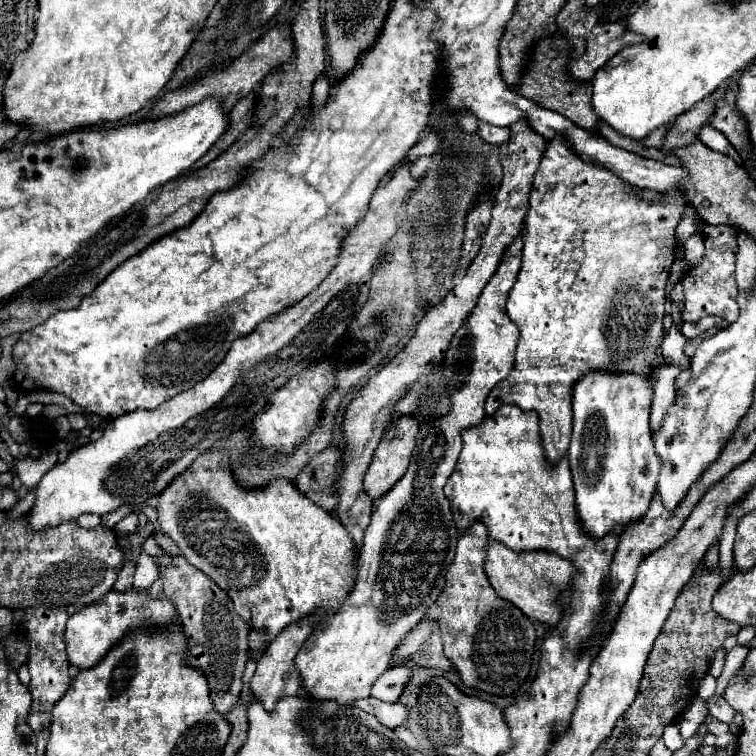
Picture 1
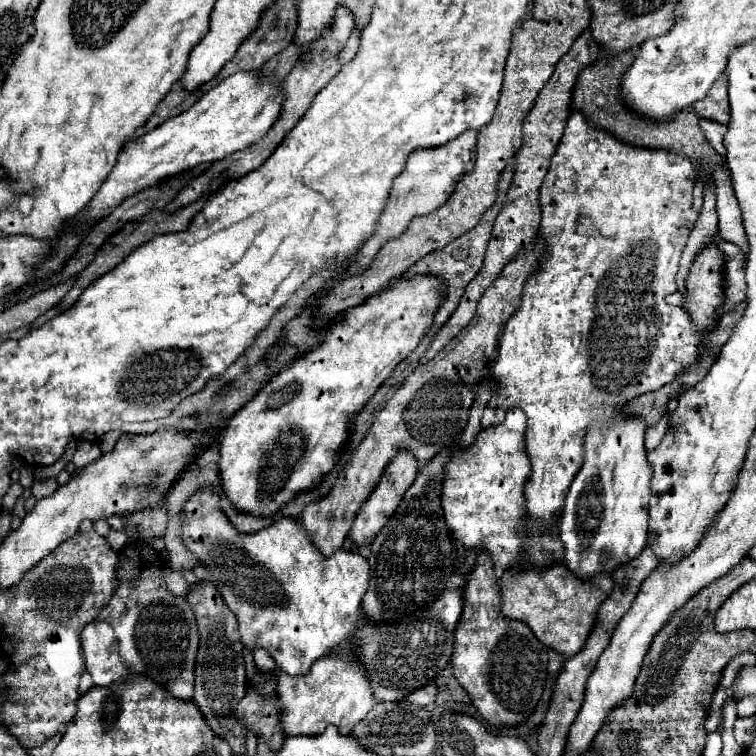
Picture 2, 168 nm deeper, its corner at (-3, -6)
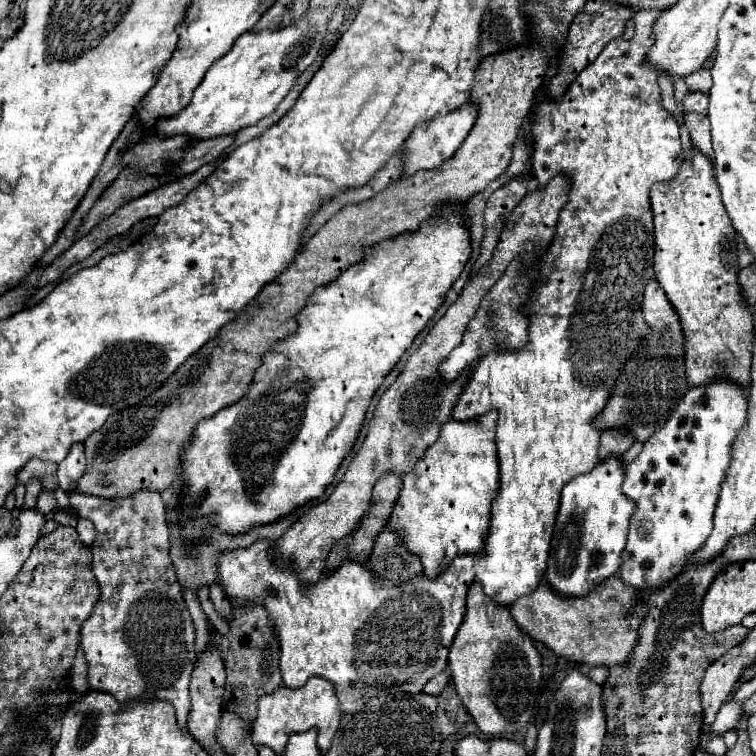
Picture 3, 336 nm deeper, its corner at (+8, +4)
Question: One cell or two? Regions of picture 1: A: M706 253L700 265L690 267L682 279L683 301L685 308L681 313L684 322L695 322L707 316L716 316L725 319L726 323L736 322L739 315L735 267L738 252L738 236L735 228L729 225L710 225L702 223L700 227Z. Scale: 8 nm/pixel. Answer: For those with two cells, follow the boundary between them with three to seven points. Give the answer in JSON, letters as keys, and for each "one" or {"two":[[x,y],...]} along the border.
{"A":"one"}

